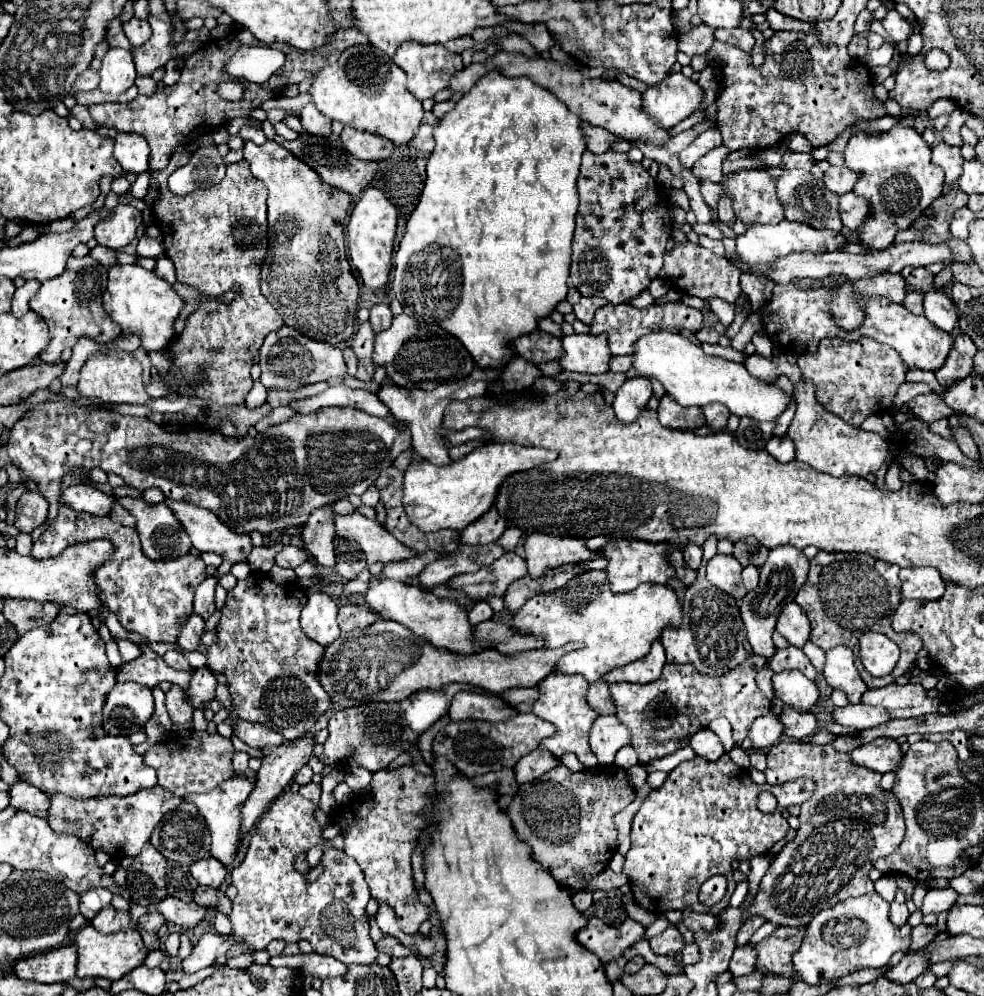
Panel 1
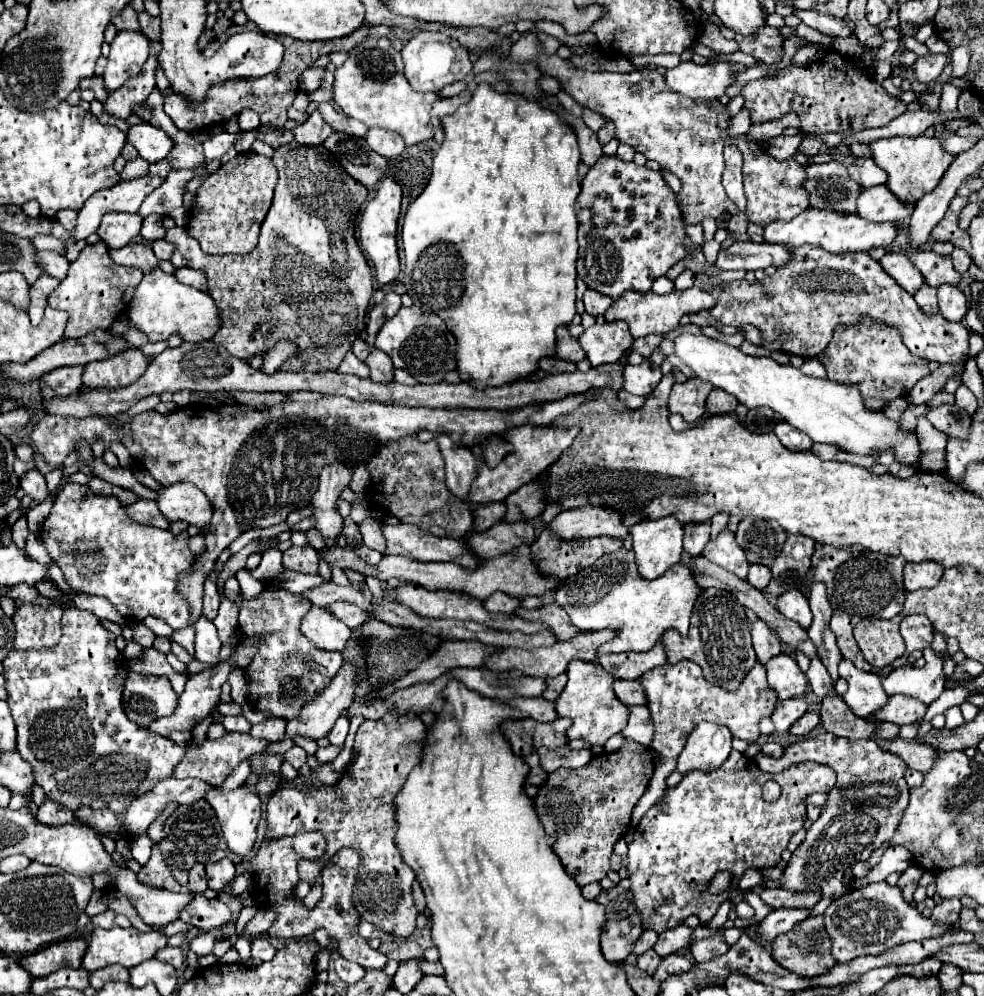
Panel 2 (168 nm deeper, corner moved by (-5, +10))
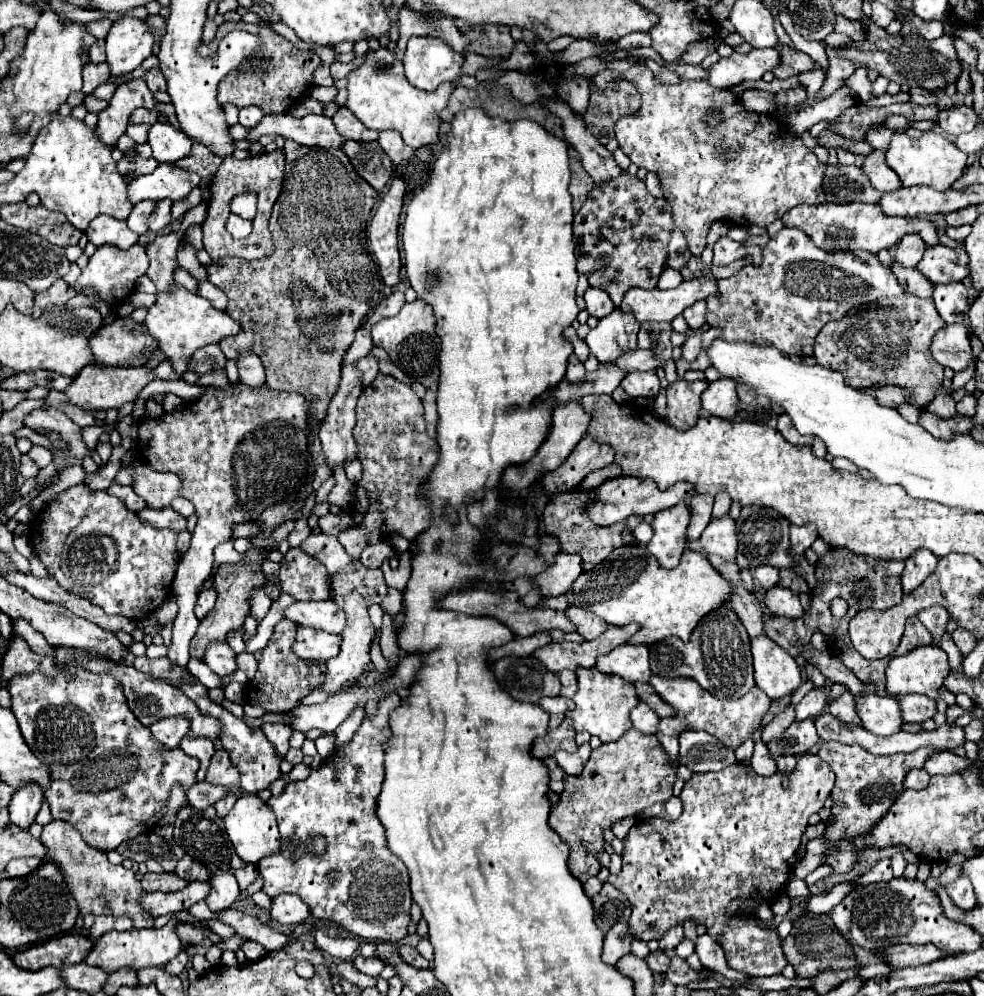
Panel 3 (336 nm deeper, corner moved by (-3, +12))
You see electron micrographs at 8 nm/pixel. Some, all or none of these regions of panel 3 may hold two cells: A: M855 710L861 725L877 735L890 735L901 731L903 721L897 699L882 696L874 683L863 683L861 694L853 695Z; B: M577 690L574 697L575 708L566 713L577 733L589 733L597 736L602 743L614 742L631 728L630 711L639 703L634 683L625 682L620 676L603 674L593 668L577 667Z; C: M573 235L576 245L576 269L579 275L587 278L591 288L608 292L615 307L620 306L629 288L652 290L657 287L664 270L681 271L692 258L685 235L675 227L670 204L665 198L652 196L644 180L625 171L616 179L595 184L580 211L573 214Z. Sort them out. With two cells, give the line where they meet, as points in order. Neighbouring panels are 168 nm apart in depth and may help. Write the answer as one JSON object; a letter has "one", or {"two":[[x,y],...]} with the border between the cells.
{"A":"one","B":"one","C":"one"}

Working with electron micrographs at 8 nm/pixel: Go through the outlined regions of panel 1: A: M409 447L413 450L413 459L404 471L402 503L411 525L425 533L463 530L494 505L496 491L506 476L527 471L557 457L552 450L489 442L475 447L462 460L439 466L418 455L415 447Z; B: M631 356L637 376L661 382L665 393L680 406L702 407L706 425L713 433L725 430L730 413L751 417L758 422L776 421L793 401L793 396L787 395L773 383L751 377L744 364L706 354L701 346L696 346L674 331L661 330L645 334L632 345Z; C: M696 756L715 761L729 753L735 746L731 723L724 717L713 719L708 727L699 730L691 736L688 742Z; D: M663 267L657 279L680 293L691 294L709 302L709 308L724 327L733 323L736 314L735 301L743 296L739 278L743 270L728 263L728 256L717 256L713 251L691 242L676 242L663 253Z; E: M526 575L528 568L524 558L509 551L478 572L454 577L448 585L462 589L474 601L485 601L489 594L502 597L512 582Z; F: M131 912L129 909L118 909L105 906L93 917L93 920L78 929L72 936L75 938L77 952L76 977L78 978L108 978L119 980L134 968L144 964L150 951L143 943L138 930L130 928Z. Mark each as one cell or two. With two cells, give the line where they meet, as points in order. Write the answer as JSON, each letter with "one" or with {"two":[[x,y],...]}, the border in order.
{"A":"one","B":{"two":[[702,407],[709,403],[718,402],[730,412]]},"C":{"two":[[707,727],[718,737],[725,752]]},"D":{"two":[[706,300],[712,295],[717,295],[734,303]]},"E":"one","F":{"two":[[89,923],[104,933],[122,930],[126,927],[129,928]]}}

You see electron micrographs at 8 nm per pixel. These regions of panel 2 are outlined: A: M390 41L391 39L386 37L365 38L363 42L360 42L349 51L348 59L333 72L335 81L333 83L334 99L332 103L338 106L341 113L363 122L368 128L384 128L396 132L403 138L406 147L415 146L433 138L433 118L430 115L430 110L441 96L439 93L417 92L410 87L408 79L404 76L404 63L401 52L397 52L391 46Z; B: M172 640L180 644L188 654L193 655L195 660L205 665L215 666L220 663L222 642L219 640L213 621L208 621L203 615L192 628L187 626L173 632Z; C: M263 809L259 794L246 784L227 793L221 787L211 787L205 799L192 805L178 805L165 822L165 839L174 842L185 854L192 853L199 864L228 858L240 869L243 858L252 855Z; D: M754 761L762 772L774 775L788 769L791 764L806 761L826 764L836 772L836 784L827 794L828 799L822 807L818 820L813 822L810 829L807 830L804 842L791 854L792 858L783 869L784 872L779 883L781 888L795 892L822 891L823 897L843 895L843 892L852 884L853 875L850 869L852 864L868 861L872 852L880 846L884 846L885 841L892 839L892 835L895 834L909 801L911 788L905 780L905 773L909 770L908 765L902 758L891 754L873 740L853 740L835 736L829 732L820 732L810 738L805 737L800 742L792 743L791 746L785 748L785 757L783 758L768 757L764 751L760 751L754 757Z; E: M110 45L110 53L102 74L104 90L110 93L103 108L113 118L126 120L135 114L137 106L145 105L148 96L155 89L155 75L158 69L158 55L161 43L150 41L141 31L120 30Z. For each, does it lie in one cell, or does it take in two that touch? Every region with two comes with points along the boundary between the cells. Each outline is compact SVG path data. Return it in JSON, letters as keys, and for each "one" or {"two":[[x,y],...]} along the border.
{"A":"one","B":{"two":[[192,628],[194,632],[194,654]]},"C":{"two":[[205,798],[217,817],[217,822],[226,845],[242,859]]},"D":"one","E":{"two":[[151,41],[149,43],[149,55],[141,70],[110,93]]}}

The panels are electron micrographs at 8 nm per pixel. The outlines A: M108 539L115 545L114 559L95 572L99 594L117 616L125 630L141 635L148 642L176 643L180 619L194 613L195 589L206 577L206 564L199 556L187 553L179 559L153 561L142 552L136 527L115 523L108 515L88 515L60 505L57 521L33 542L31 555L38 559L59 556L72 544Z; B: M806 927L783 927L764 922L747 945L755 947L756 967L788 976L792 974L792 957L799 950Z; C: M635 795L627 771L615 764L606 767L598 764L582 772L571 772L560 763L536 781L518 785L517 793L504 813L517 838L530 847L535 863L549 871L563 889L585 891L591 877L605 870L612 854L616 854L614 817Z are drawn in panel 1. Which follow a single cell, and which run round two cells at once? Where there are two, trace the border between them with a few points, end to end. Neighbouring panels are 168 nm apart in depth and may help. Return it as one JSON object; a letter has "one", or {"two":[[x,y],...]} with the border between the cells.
{"A":"one","B":{"two":[[780,926],[769,935],[763,937],[754,946]]},"C":"one"}

